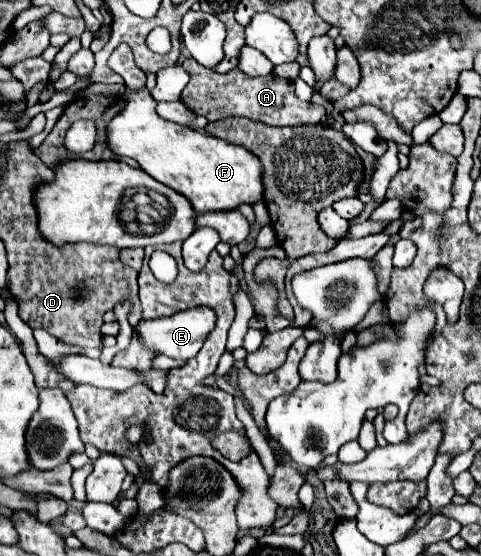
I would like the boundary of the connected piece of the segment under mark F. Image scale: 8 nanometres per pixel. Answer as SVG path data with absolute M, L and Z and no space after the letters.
M148 90L132 92L132 98L124 98L124 102L124 112L108 124L108 148L116 156L134 158L154 180L186 196L198 214L234 210L242 202L262 200L262 164L252 152L160 118Z

